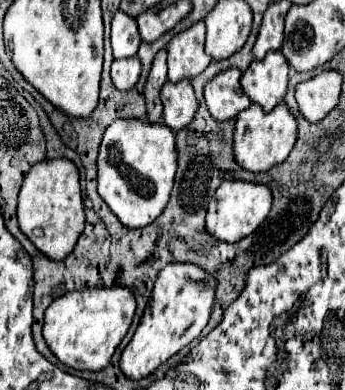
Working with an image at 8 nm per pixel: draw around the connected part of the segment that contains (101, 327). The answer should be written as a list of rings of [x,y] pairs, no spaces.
[[[93,287],[87,291],[71,291],[63,297],[57,297],[45,311],[43,337],[63,365],[81,371],[101,371],[109,365],[111,355],[129,331],[135,307],[135,297],[125,287]]]

